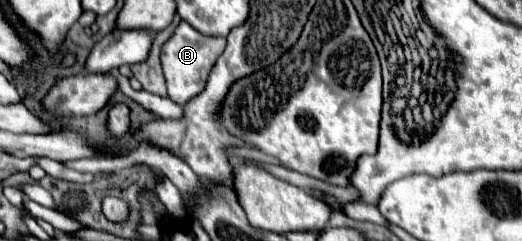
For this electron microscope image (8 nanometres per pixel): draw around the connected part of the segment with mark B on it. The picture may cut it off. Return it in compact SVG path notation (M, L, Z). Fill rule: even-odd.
M181 21L173 33L173 39L169 39L169 43L165 43L161 51L161 65L167 79L169 99L175 101L177 105L185 105L189 99L199 95L205 89L209 71L213 69L213 63L223 53L223 49L225 49L225 39L209 39L199 31L195 31L189 23Z

